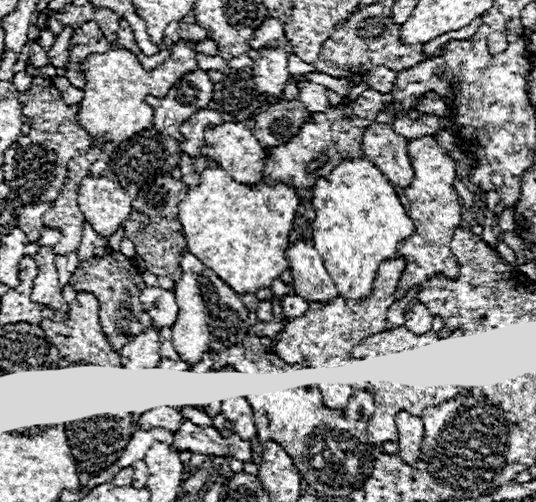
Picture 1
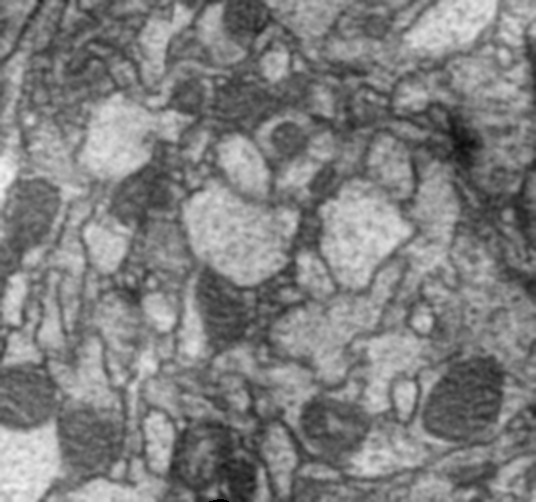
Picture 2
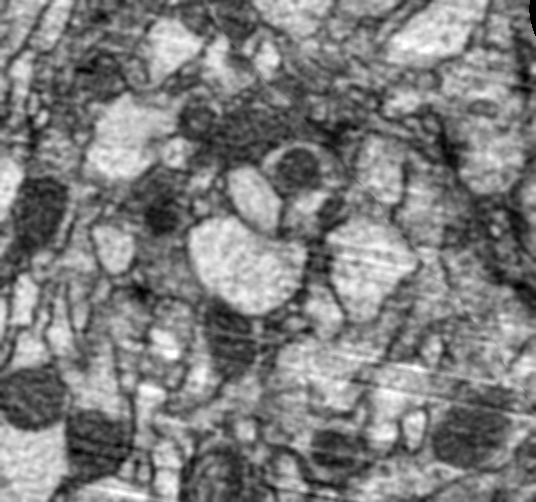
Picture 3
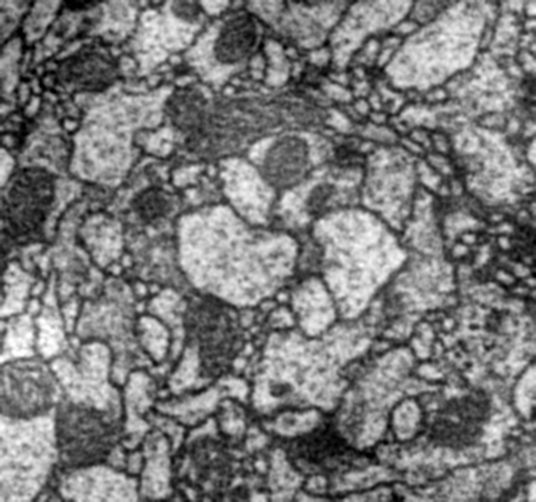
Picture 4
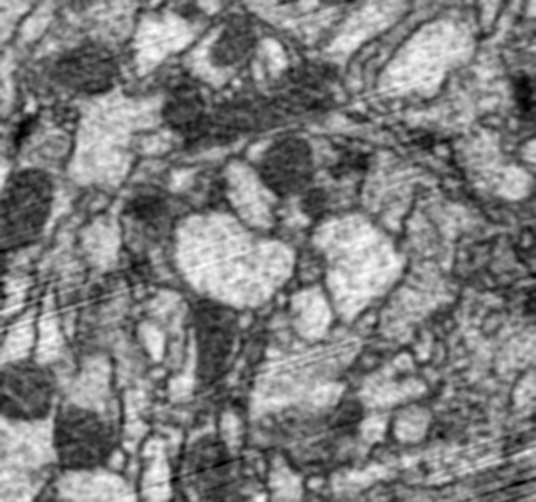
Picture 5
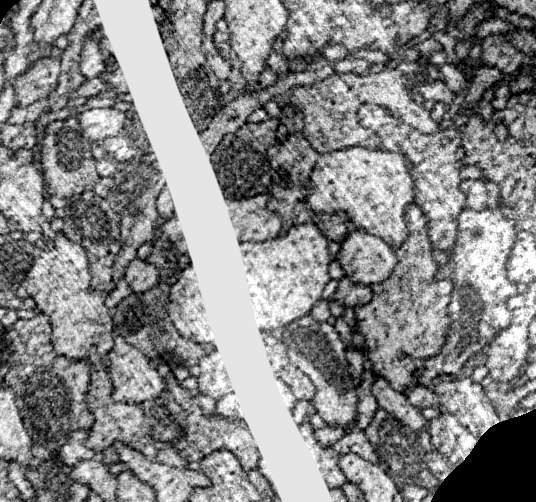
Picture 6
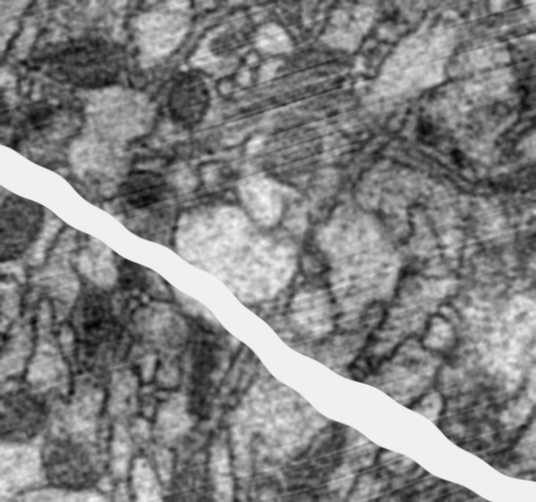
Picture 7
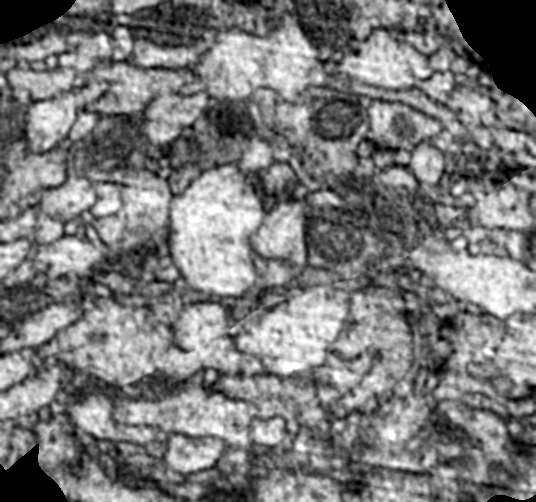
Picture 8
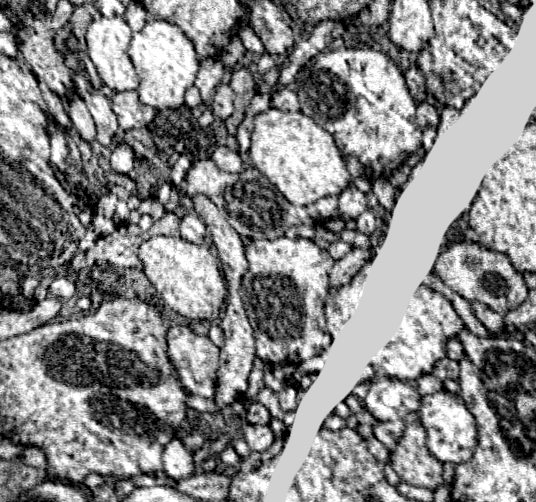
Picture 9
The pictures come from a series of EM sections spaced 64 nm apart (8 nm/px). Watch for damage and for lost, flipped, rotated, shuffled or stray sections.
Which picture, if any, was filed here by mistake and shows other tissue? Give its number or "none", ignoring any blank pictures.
9

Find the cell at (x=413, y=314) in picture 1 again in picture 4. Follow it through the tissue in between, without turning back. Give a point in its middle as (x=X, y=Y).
(x=422, y=342)

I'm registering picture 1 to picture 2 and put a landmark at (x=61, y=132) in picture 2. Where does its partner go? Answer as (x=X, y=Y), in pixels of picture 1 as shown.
(x=57, y=95)

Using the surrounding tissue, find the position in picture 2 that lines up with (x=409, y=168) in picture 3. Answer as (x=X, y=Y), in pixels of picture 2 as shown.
(x=418, y=167)

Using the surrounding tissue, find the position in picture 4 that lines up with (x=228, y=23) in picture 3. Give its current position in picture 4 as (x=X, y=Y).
(x=237, y=36)

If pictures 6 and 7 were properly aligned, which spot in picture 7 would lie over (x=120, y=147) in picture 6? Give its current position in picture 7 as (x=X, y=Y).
(x=270, y=70)

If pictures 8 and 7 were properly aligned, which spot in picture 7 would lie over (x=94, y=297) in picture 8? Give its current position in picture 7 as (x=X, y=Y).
(x=219, y=424)

